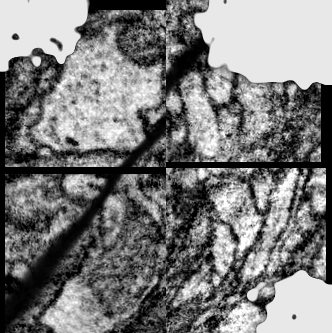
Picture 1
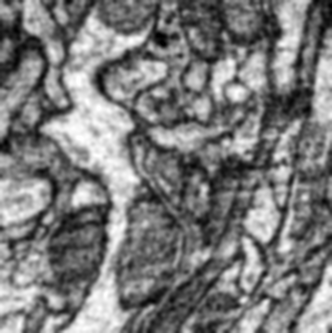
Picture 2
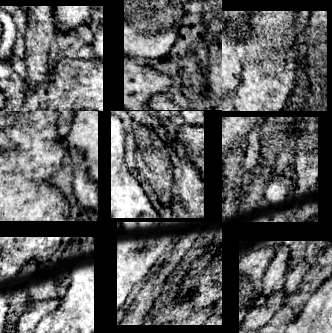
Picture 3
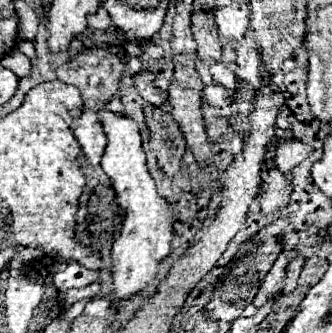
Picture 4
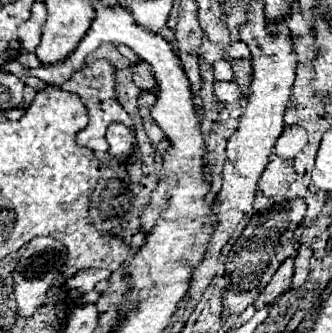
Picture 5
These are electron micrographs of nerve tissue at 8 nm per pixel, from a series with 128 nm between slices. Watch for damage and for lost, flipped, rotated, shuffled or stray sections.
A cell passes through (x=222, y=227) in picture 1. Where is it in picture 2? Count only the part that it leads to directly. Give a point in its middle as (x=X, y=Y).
(x=254, y=267)

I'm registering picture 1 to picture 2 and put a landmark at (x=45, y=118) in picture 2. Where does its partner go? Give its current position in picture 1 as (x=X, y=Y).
(x=59, y=136)

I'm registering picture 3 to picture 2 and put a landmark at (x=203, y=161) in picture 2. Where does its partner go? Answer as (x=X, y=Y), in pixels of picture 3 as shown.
(x=190, y=174)

